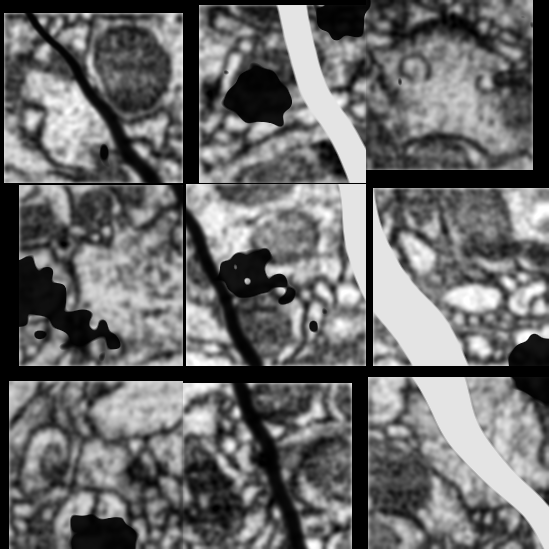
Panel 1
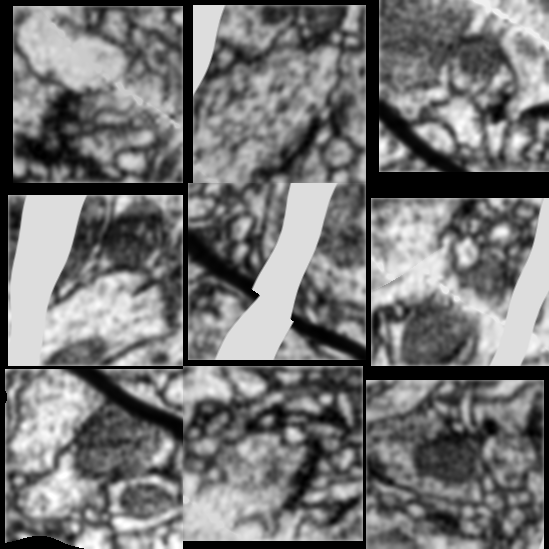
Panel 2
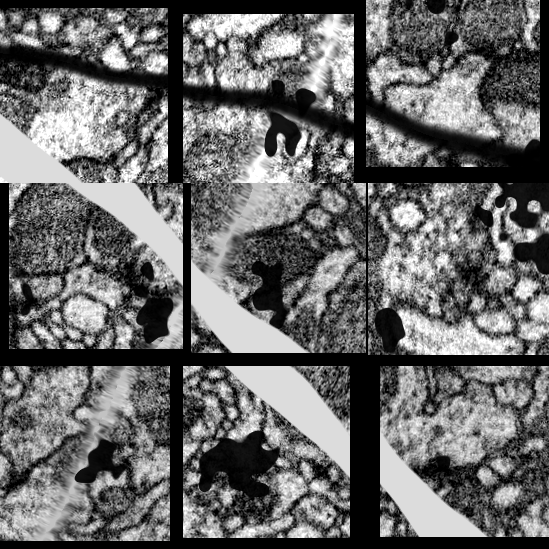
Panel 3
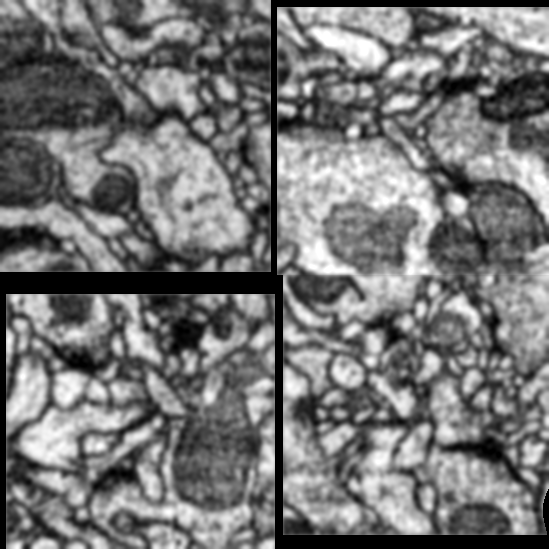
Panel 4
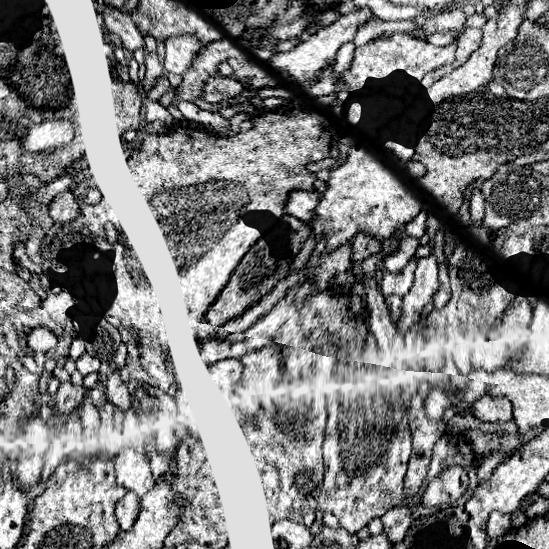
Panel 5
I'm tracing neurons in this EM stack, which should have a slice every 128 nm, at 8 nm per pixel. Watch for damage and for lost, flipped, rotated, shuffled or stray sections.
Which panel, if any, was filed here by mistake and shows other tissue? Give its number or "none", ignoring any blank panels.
none

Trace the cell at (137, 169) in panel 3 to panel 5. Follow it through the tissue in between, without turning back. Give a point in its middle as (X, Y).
(64, 209)

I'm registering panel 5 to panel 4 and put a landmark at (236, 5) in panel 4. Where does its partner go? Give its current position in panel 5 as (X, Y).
(302, 38)

